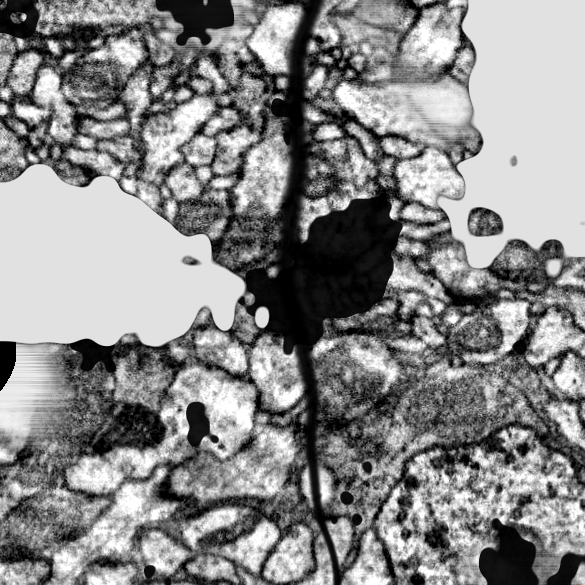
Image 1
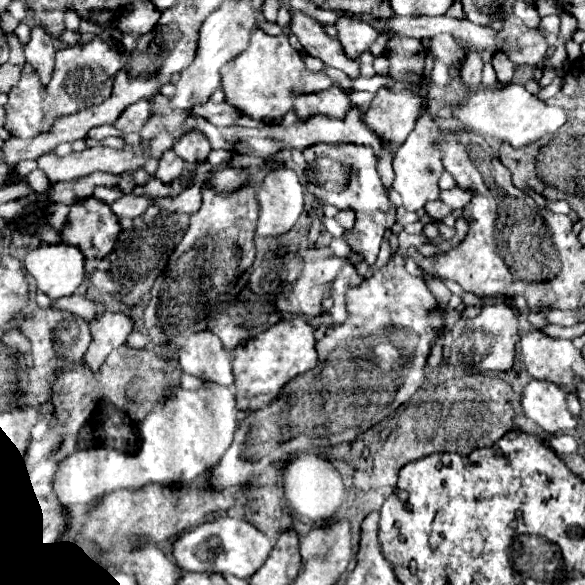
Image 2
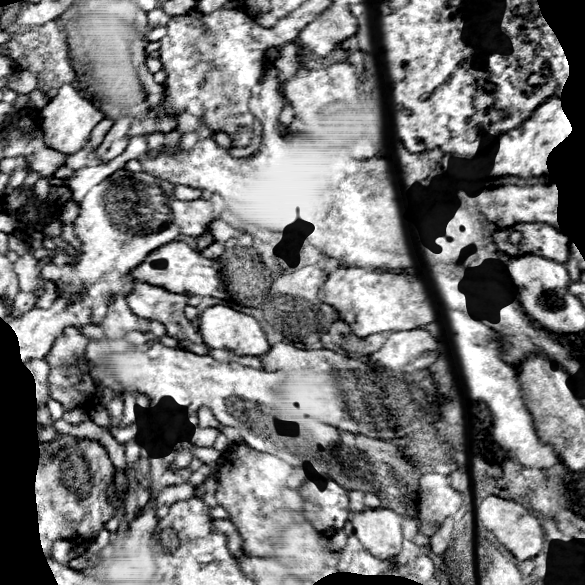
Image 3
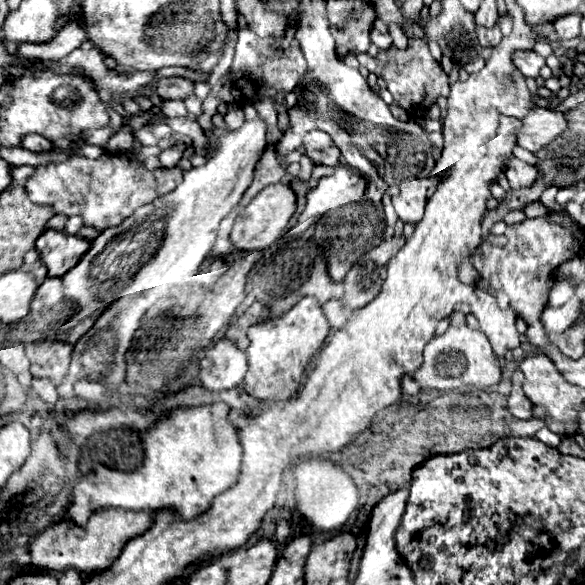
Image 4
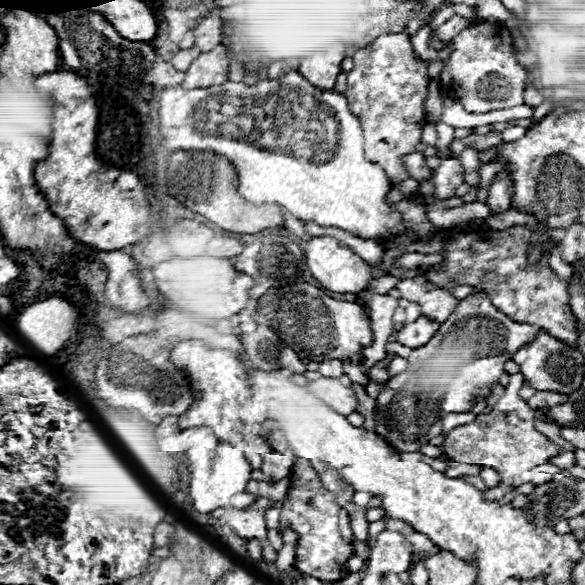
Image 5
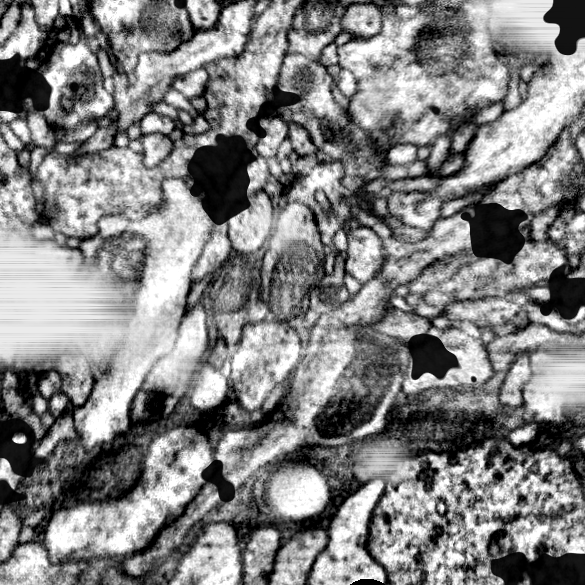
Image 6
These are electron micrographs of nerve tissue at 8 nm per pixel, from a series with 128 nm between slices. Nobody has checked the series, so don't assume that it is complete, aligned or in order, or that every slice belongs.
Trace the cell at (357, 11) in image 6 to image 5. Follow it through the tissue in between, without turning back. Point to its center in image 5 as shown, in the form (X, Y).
(546, 400)

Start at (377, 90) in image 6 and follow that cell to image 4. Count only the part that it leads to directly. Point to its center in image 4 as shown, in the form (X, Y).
(414, 79)

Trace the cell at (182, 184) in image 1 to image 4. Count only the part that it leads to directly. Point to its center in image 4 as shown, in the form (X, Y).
(170, 159)

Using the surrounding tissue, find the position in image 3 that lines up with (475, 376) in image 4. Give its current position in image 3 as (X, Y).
(354, 96)

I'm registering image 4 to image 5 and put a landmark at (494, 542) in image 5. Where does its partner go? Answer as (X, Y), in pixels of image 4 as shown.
(499, 107)

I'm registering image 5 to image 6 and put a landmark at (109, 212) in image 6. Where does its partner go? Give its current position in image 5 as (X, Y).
(359, 114)

